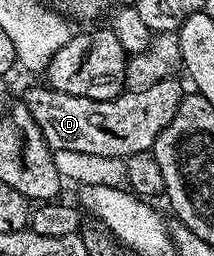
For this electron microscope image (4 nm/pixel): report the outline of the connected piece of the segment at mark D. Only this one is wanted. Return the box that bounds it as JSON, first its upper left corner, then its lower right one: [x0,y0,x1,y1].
[22,78,186,160]

